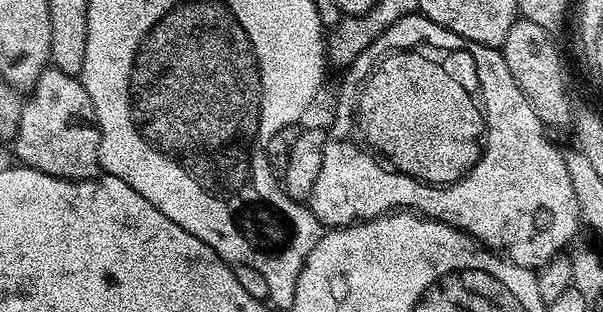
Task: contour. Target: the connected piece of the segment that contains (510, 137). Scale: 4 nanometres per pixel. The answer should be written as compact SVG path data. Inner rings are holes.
M470 43L466 48L479 76L479 89L483 92L481 109L485 114L485 144L476 164L451 184L427 184L425 193L405 189L399 183L365 183L353 169L321 169L317 171L317 179L311 188L309 208L323 227L354 225L392 211L410 211L433 221L444 221L454 229L471 234L488 250L500 249L513 264L532 265L532 270L538 271L560 256L566 250L563 248L574 239L575 232L581 229L579 201L575 198L573 183L569 179L567 157L559 154L554 143L547 138L548 130L537 111L533 111L517 79L513 79L513 71L509 71L509 63L505 63L502 52L481 43Z

